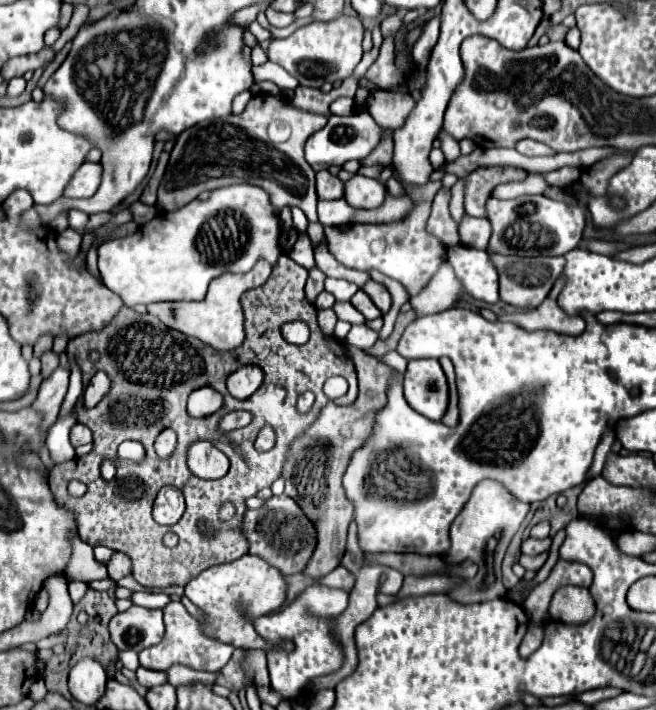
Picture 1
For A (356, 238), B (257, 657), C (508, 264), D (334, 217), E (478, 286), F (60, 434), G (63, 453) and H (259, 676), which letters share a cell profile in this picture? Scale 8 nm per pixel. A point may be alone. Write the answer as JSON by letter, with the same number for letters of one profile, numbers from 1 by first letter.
{"A":1,"B":2,"C":3,"D":4,"E":5,"F":6,"G":6,"H":2}

